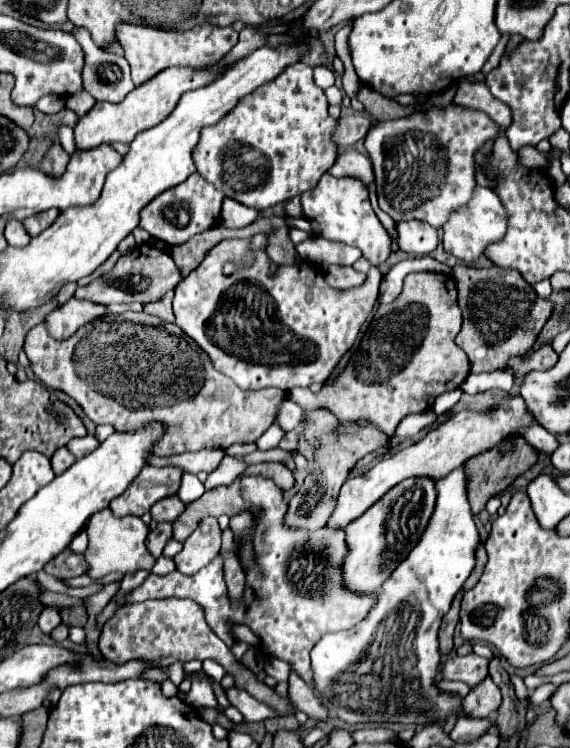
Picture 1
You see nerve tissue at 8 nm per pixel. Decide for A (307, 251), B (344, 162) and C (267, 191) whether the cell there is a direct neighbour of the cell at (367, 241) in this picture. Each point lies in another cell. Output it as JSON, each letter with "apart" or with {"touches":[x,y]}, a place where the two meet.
{"A":{"touches":[338,242]},"B":{"touches":[348,176]},"C":{"touches":[316,185]}}

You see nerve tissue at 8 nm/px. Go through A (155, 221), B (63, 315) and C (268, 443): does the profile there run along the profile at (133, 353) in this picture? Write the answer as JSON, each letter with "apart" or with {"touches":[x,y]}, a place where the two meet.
{"A":"apart","B":{"touches":[74,331]},"C":{"touches":[263,432]}}

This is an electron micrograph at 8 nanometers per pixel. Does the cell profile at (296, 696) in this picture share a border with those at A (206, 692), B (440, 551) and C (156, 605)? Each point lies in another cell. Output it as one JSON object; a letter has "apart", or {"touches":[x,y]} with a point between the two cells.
{"A":"apart","B":{"touches":[320,700]},"C":{"touches":[293,704]}}

